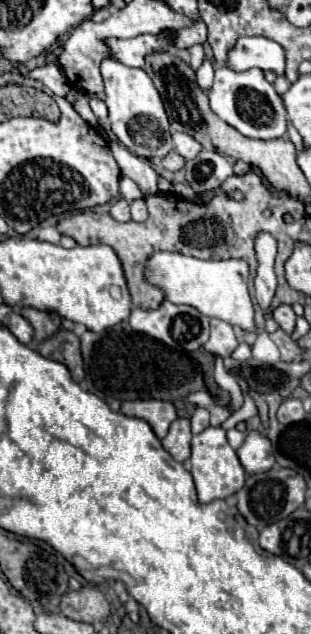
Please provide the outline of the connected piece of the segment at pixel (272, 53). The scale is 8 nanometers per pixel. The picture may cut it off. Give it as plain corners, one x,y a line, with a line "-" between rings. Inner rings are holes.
243,37
229,51
227,65
235,71
247,71
251,67
269,69
275,75
285,75
285,49
267,37

